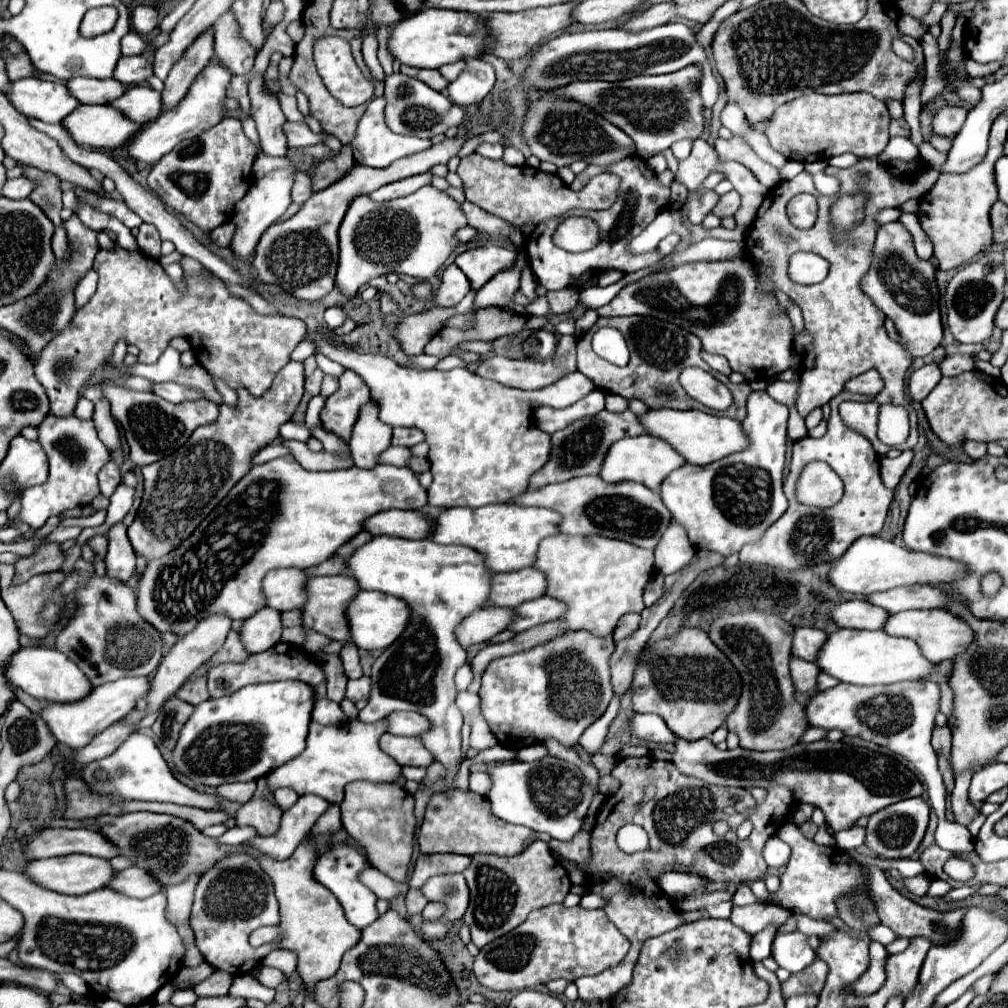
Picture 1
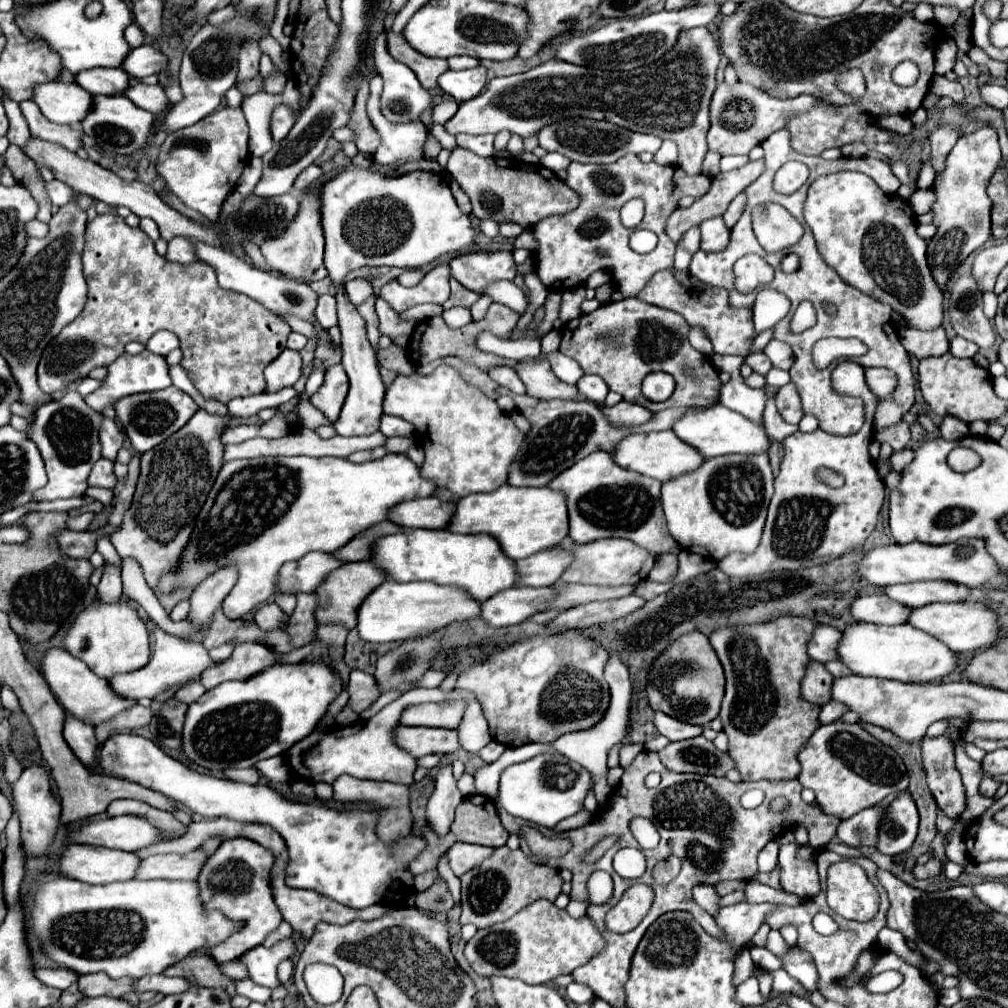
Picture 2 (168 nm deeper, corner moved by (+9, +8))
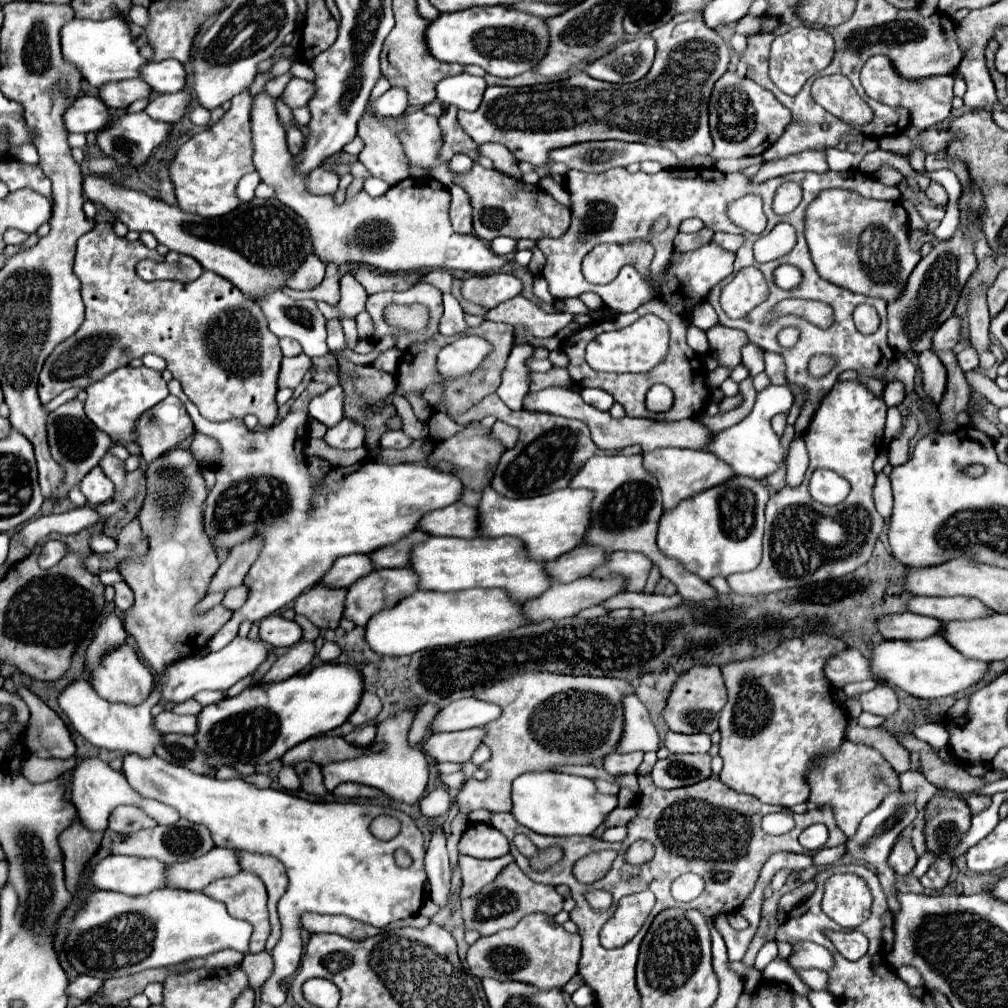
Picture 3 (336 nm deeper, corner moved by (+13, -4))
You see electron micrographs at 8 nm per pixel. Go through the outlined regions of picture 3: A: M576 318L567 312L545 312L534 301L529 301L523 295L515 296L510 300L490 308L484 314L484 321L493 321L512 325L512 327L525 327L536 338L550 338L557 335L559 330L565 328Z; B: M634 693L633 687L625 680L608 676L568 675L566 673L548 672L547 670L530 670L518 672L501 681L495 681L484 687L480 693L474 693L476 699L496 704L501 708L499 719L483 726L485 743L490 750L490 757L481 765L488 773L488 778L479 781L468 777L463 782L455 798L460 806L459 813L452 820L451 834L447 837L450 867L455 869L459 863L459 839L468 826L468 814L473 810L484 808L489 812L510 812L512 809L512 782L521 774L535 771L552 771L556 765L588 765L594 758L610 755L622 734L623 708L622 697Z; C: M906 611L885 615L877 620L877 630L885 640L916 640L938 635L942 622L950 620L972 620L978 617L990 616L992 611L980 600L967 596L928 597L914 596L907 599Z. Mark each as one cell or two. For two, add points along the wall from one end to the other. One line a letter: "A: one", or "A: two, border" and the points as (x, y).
A: one
B: one
C: two, border (906, 611), (934, 617), (941, 622)

